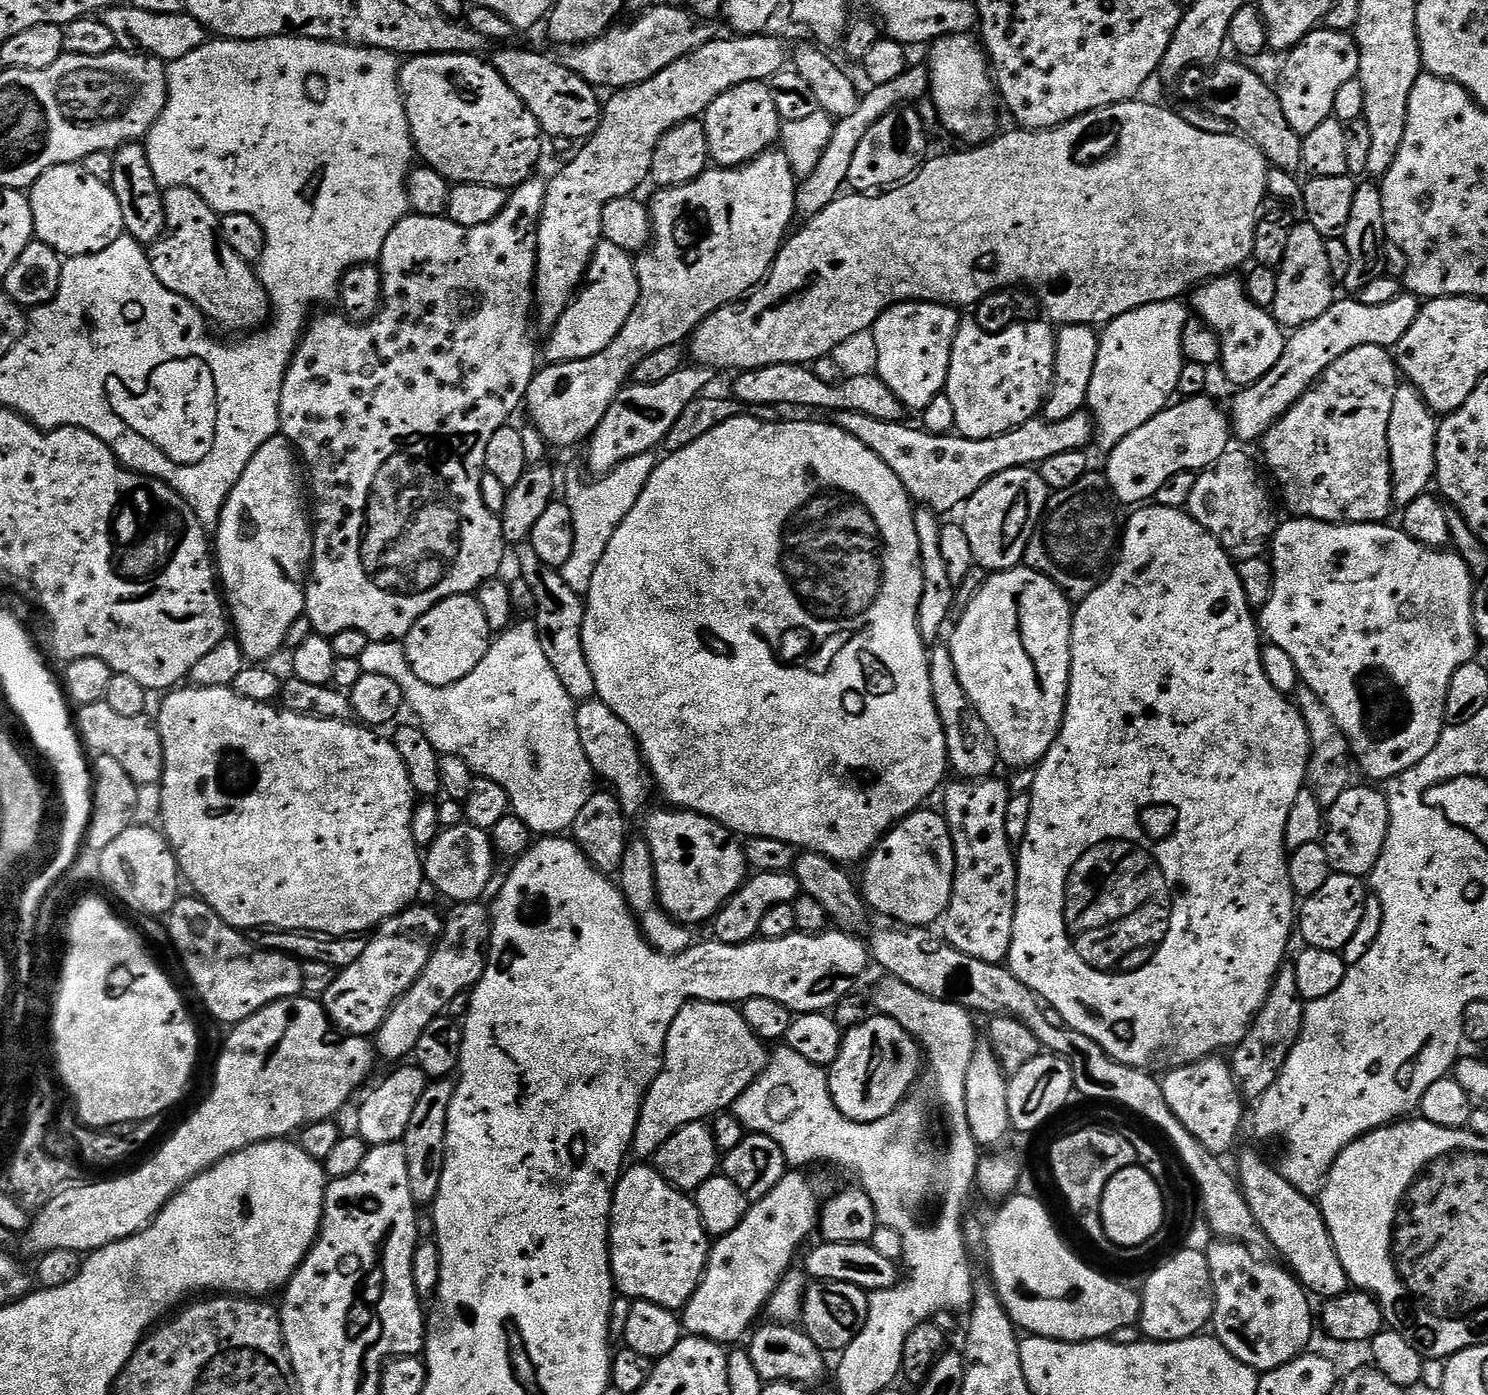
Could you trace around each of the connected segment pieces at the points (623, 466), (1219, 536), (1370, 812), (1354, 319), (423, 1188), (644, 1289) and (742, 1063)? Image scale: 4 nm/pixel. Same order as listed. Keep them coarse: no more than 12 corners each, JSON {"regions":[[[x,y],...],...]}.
{"regions":[[[636,455],[584,482],[565,470],[574,545],[559,571],[587,595],[615,530],[658,460]],[[1246,453],[1197,475],[1186,511],[1237,561],[1278,527]],[[1350,786],[1327,809],[1335,874],[1371,877],[1386,846],[1388,797]],[[1337,299],[1284,341],[1282,358],[1230,407],[1259,441],[1342,354],[1391,349],[1422,304]],[[436,1078],[403,1138],[410,1194],[435,1205],[454,1084]],[[655,1167],[612,1194],[615,1291],[682,1310],[708,1264],[691,1195]],[[689,1000],[631,1151],[731,1109],[770,1059],[739,1007]]]}

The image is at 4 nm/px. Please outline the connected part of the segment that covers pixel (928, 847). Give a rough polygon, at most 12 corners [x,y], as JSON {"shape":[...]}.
{"shape":[[939,811],[880,837],[858,876],[865,905],[904,926],[948,909],[956,855]]}

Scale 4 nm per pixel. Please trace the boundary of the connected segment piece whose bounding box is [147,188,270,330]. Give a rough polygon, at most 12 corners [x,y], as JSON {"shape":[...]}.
{"shape":[[197,192],[163,193],[158,282],[224,328],[263,325],[268,291]]}

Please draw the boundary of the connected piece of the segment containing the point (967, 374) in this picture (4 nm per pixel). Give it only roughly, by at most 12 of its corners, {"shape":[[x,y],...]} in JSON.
{"shape":[[960,324],[944,392],[971,440],[1037,419],[1057,329]]}

